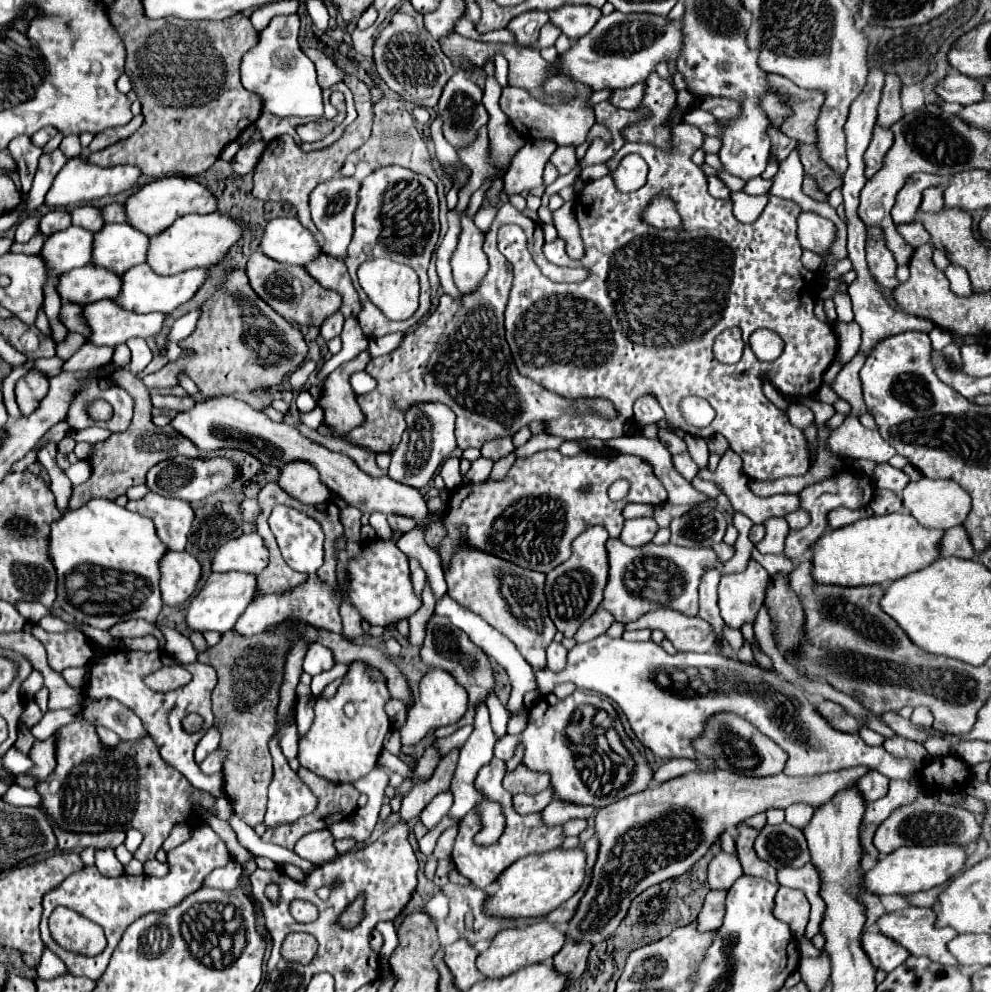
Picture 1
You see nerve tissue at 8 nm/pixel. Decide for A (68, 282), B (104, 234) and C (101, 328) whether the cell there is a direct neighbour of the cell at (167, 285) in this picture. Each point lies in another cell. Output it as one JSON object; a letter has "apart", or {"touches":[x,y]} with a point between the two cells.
{"A":{"touches":[120,287]},"B":{"touches":[131,267]},"C":{"touches":[138,312]}}

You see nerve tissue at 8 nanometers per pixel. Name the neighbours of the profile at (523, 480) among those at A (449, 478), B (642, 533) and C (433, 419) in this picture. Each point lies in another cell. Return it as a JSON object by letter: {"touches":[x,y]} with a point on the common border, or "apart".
{"A":{"touches":[456,488]},"B":{"touches":[621,529]},"C":"apart"}

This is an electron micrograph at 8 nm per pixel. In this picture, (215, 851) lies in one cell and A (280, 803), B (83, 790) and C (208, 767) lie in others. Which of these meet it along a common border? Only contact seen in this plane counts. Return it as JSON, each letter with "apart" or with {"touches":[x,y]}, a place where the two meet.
{"A":"apart","B":{"touches":[200,824]},"C":"apart"}

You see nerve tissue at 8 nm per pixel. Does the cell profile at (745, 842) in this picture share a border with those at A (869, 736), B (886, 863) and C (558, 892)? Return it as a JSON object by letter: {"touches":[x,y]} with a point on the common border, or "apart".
{"A":"apart","B":"apart","C":"apart"}

